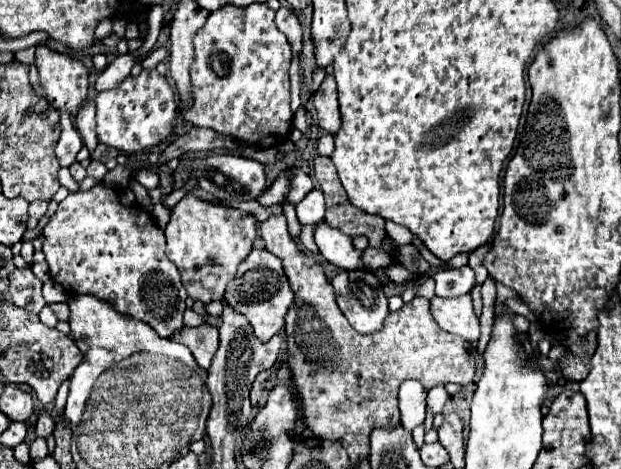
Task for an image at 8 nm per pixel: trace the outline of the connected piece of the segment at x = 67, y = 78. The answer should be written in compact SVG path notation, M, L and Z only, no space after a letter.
M37 46L35 66L45 100L57 112L75 114L87 104L89 70L81 62L47 46Z

